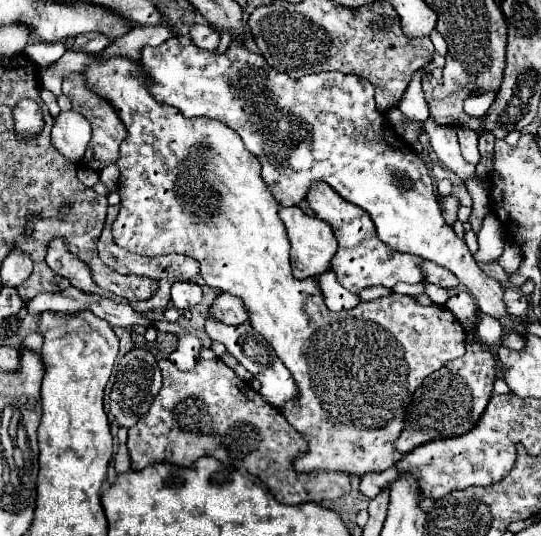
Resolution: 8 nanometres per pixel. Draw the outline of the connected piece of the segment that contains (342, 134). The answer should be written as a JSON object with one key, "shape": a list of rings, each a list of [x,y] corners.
{"shape":[[[189,34],[173,36],[155,48],[145,46],[141,50],[139,72],[143,72],[143,76],[147,78],[147,88],[159,102],[175,106],[183,116],[205,116],[233,128],[245,142],[245,148],[261,162],[263,180],[271,186],[273,196],[279,204],[297,206],[301,200],[305,200],[307,190],[311,190],[315,182],[327,182],[345,200],[369,212],[377,228],[377,236],[389,248],[421,256],[451,270],[459,278],[459,282],[469,288],[471,296],[477,300],[479,310],[491,314],[501,322],[501,326],[505,328],[501,344],[511,350],[523,350],[525,334],[519,330],[517,320],[507,312],[507,304],[503,302],[503,286],[479,268],[467,244],[457,238],[451,226],[447,226],[437,202],[431,168],[411,148],[407,148],[405,140],[399,138],[399,134],[389,126],[387,118],[381,112],[377,116],[373,98],[375,88],[371,86],[371,82],[339,72],[309,74],[293,80],[287,74],[267,66],[261,54],[249,50],[241,42],[231,42],[223,54],[217,54],[215,50],[199,50],[191,42]]]}

